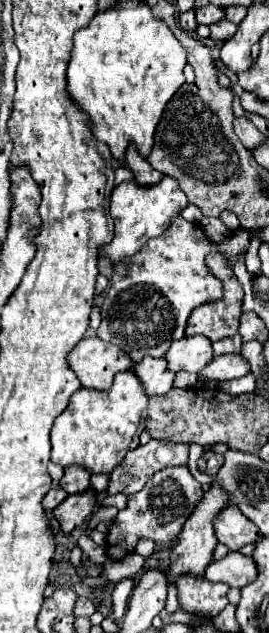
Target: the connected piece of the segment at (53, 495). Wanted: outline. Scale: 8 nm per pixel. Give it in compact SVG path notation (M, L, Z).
M52 488L46 496L44 496L44 500L42 500L42 506L46 508L46 510L54 510L64 498L68 496L68 492L66 490L62 490L62 488Z

